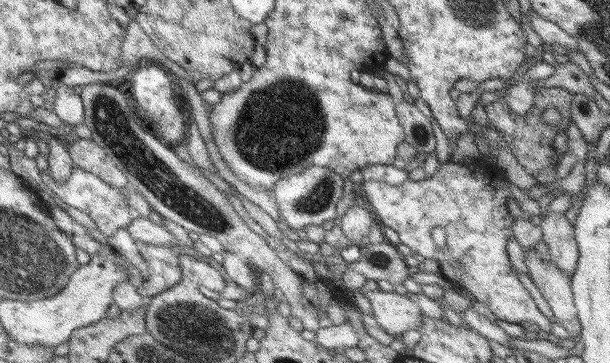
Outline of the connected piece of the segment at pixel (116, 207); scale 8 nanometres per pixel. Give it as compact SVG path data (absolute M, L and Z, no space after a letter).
M75 165L73 173L69 179L59 183L51 169L48 168L42 172L42 182L51 190L54 191L62 201L87 213L95 222L99 231L102 231L108 238L117 236L119 230L128 228L133 223L134 219L131 216L132 207L128 204L126 196L121 193L120 189L113 188L109 183L105 182L100 176L87 172L83 168Z

